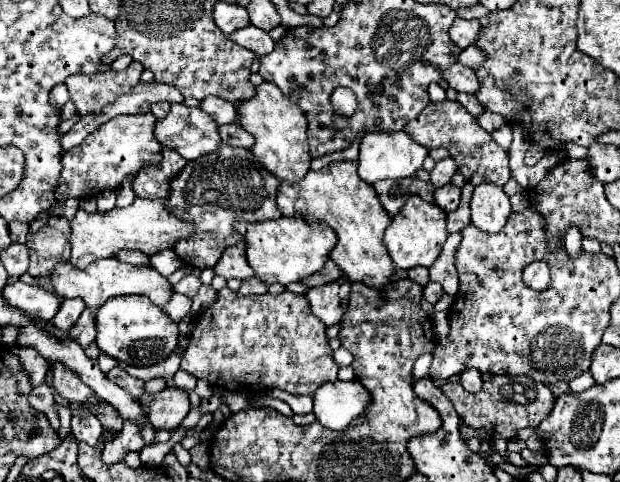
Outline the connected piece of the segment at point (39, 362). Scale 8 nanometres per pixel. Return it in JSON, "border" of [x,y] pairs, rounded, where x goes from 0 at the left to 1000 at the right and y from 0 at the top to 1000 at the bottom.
{"border":[[[26,718],[26,722],[29,722],[29,739],[32,739],[39,763],[48,772],[48,793],[52,793],[52,801],[58,805],[61,797],[71,793],[77,755],[74,755],[74,747],[61,734],[61,726],[58,726],[55,718]]]}

